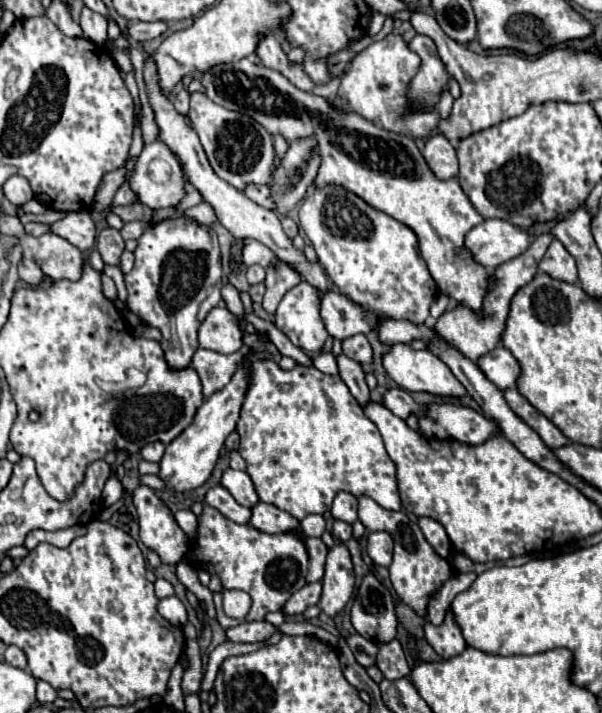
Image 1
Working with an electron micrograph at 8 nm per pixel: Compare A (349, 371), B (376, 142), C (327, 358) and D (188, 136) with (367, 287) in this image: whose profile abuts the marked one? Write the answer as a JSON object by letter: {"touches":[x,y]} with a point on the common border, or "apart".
{"A":"apart","B":{"touches":[390,217]},"C":"apart","D":{"touches":[326,274]}}

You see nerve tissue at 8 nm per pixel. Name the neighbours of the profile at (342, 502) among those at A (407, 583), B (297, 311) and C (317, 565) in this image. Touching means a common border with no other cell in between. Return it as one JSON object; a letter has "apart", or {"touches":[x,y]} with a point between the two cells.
{"A":{"touches":[357,509]},"B":"apart","C":"apart"}

